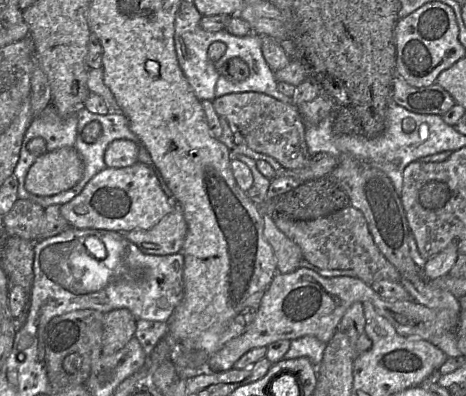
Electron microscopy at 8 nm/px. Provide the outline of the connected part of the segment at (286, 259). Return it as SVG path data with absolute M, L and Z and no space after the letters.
M263 215L264 237L271 245L276 259L277 273L291 273L300 268L303 258L300 247L276 226L275 220Z

